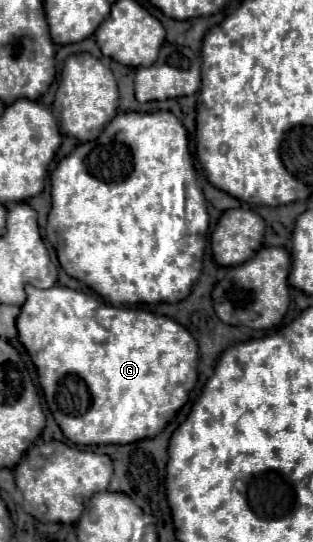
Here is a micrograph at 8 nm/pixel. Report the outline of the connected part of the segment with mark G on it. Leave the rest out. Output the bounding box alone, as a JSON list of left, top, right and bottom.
[16,285,199,445]

